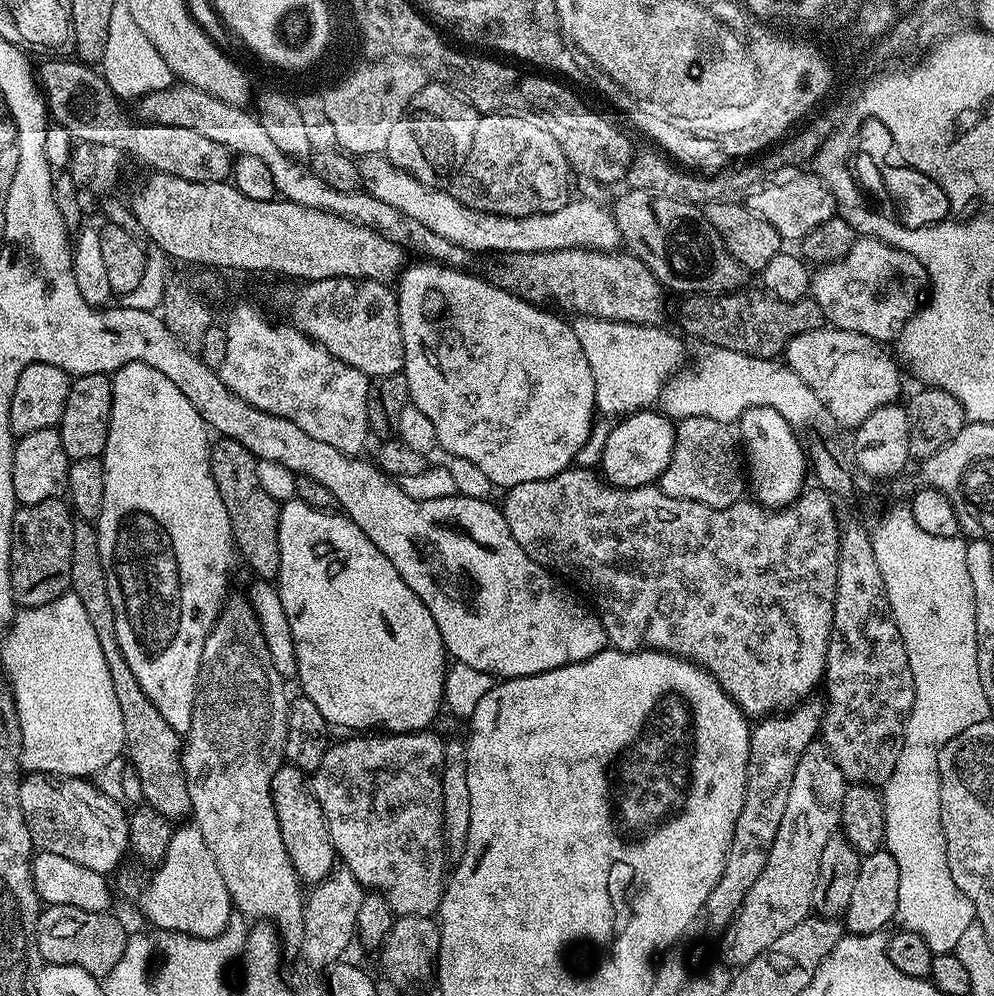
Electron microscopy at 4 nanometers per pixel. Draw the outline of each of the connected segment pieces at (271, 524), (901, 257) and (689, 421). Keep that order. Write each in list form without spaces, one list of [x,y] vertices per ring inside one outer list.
[[[221,436],[211,441],[210,470],[214,478],[214,486],[218,486],[218,494],[222,494],[222,502],[226,506],[226,514],[230,514],[230,526],[235,551],[252,567],[252,572],[264,582],[275,581],[278,574],[278,518],[280,504],[258,483],[257,458],[242,446],[242,442],[234,442]]]
[[[865,236],[858,238],[854,246],[850,246],[842,260],[817,267],[812,272],[810,296],[821,307],[825,321],[831,327],[857,332],[871,340],[889,342],[888,340],[895,341],[899,337],[908,319],[921,307],[929,288],[928,272],[922,262],[914,258],[914,254],[906,254],[886,242]]]
[[[683,417],[676,424],[674,454],[670,466],[660,475],[658,487],[670,498],[702,502],[702,506],[711,508],[737,504],[746,492],[746,472],[738,455],[738,440],[733,429],[714,418]]]

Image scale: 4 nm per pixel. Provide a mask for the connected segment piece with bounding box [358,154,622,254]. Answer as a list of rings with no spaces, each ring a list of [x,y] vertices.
[[[383,154],[375,156],[362,156],[358,160],[360,166],[360,183],[363,191],[369,192],[378,202],[386,202],[386,206],[394,206],[406,218],[414,222],[422,222],[426,230],[434,230],[434,234],[446,238],[446,242],[454,242],[454,246],[462,246],[469,254],[476,252],[558,252],[561,248],[587,248],[589,250],[599,250],[611,253],[621,247],[622,241],[620,231],[616,225],[616,220],[607,207],[596,204],[592,198],[569,199],[567,204],[562,206],[562,210],[554,210],[546,214],[536,214],[534,216],[499,216],[489,212],[479,212],[473,208],[467,208],[458,198],[452,196],[451,191],[444,188],[431,188],[410,175],[406,170],[394,166]]]

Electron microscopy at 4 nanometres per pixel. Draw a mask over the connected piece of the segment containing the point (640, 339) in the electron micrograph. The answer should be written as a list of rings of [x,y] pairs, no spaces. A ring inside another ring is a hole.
[[[580,316],[571,321],[571,326],[574,330],[574,334],[578,338],[578,342],[582,342],[582,354],[586,354],[586,362],[594,374],[594,382],[596,383],[594,386],[594,398],[596,399],[596,412],[599,413],[599,415],[623,418],[634,412],[651,409],[653,405],[659,401],[660,392],[665,384],[667,384],[677,372],[681,371],[683,364],[680,363],[684,360],[684,344],[678,337],[671,336],[666,330],[667,327],[653,326],[651,324],[625,324],[623,320],[599,320],[596,316]]]

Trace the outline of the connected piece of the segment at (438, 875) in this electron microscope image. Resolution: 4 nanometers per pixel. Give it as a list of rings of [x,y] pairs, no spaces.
[[[435,731],[423,732],[398,732],[395,734],[352,734],[349,740],[340,740],[329,743],[326,754],[322,758],[322,766],[311,773],[310,783],[314,798],[318,798],[318,806],[322,806],[322,814],[326,818],[326,826],[330,830],[332,844],[336,848],[337,857],[342,861],[343,867],[358,878],[358,882],[365,890],[380,892],[386,902],[390,902],[393,913],[397,917],[402,916],[431,916],[435,917],[440,910],[440,903],[444,897],[446,883],[446,868],[444,872],[444,860],[446,861],[445,838],[443,828],[443,794],[441,772],[444,769],[445,741],[435,736]]]

